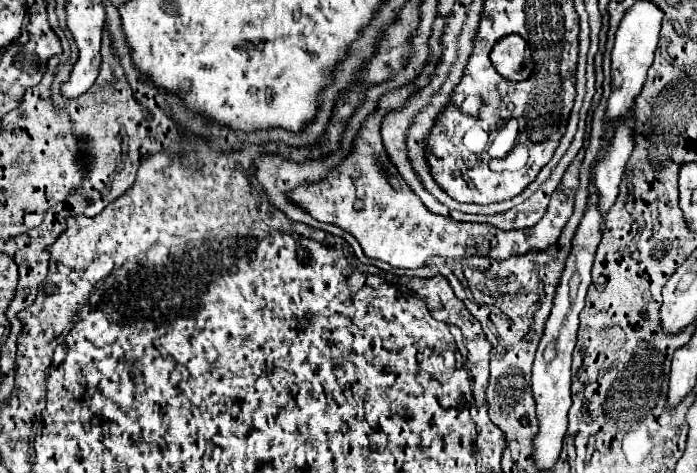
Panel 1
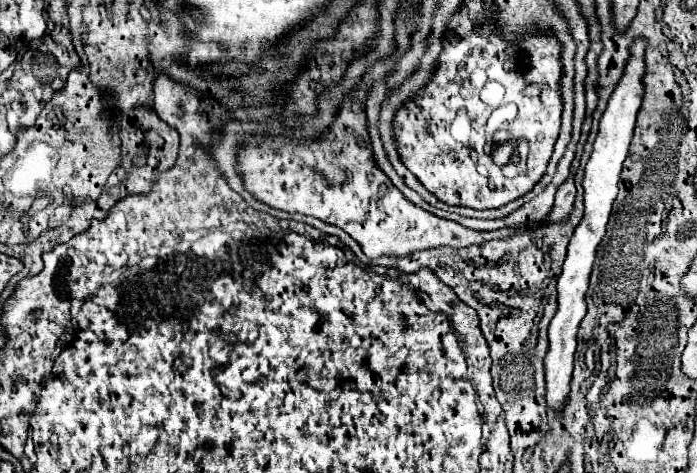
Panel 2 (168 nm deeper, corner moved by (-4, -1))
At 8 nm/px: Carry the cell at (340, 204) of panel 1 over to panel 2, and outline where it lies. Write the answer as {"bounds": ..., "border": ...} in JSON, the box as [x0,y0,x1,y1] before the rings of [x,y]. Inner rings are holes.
{"bounds":[239,84,516,260],"border":[[[359,84],[359,88],[353,90],[343,102],[331,132],[317,142],[293,144],[275,140],[247,146],[239,154],[239,174],[257,200],[291,214],[299,212],[339,226],[363,248],[365,256],[371,260],[381,256],[405,258],[413,250],[429,250],[439,246],[465,248],[513,235],[516,229],[510,227],[484,232],[437,218],[435,214],[409,202],[393,186],[373,158],[373,146],[367,132],[365,98],[371,88],[373,86],[367,86],[363,90]]]}

